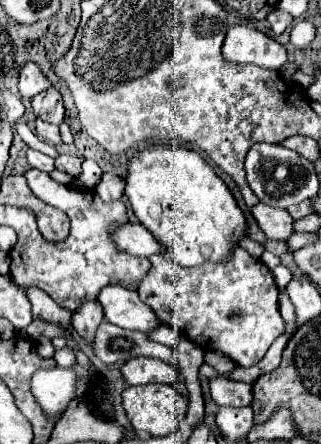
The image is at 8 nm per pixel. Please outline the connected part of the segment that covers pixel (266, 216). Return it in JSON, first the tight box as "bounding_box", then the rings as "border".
{"bounding_box":[250,202,294,242],"border":[[[258,202],[256,206],[250,208],[250,212],[252,212],[252,216],[256,218],[260,230],[262,230],[268,238],[282,240],[282,242],[286,242],[286,240],[290,238],[294,220],[292,220],[292,216],[290,216],[286,210],[282,210],[282,208],[272,208],[272,206],[268,206],[268,204]]]}

